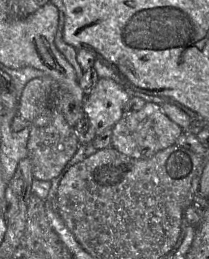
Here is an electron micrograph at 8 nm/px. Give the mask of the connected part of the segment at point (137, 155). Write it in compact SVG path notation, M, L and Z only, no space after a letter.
M146 102L139 111L124 111L112 128L112 147L135 159L146 159L158 151L176 144L183 129L172 121L157 103Z

